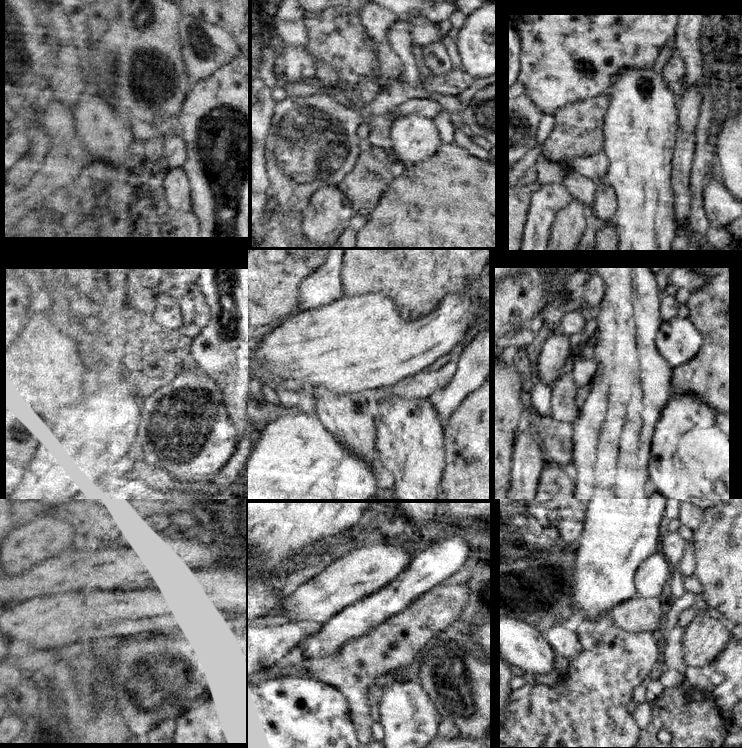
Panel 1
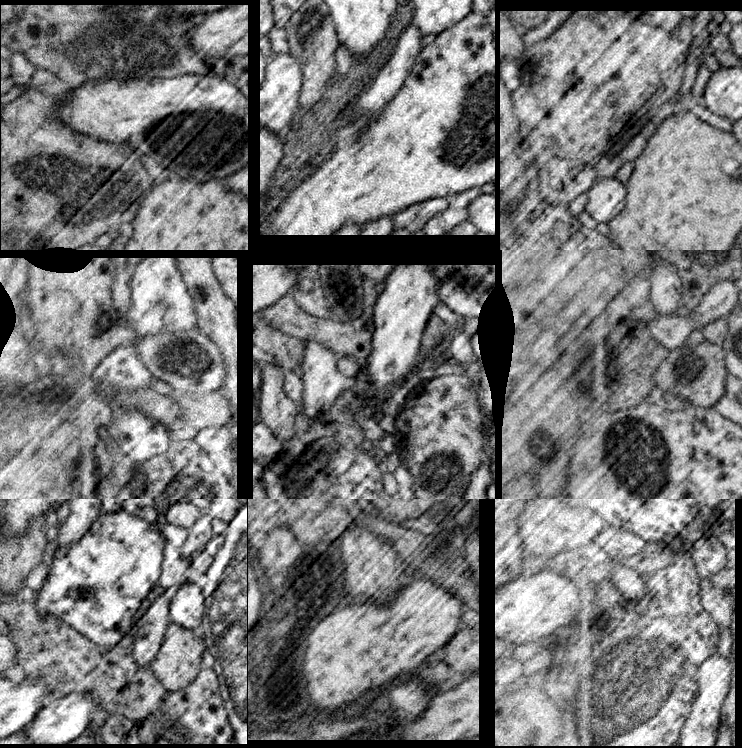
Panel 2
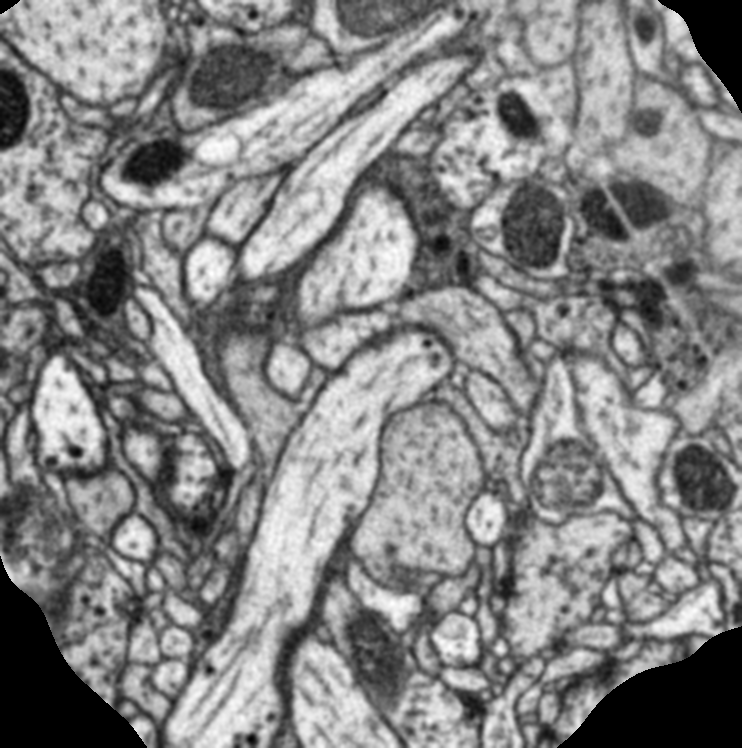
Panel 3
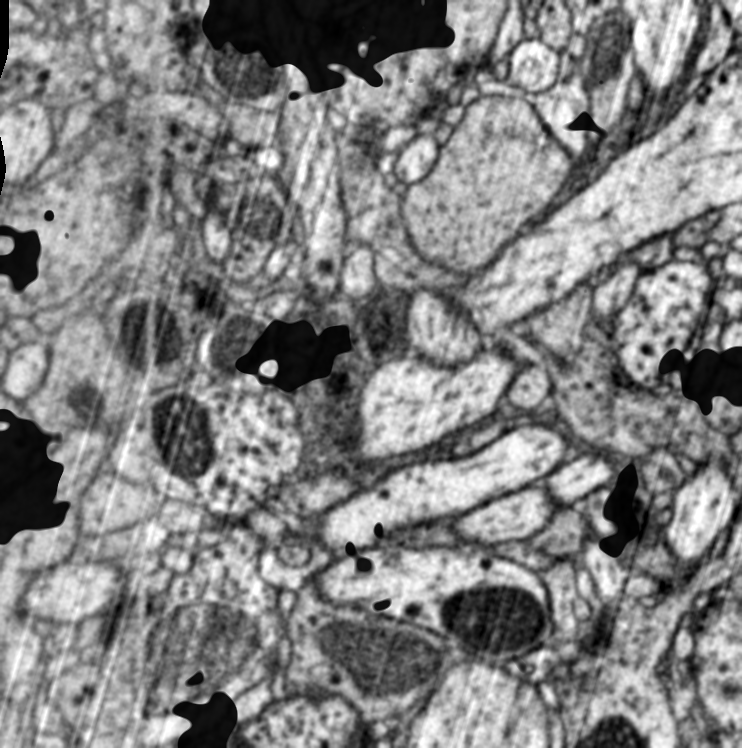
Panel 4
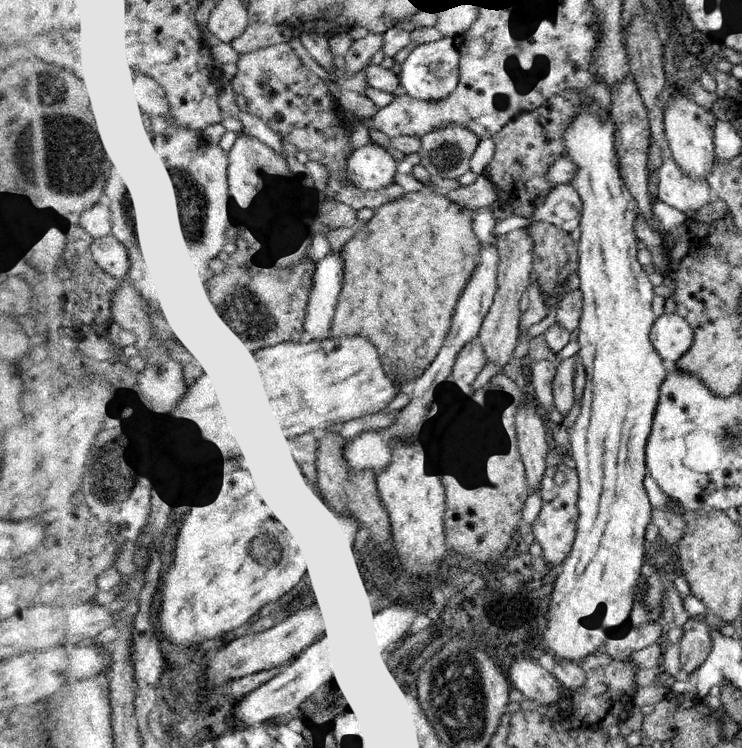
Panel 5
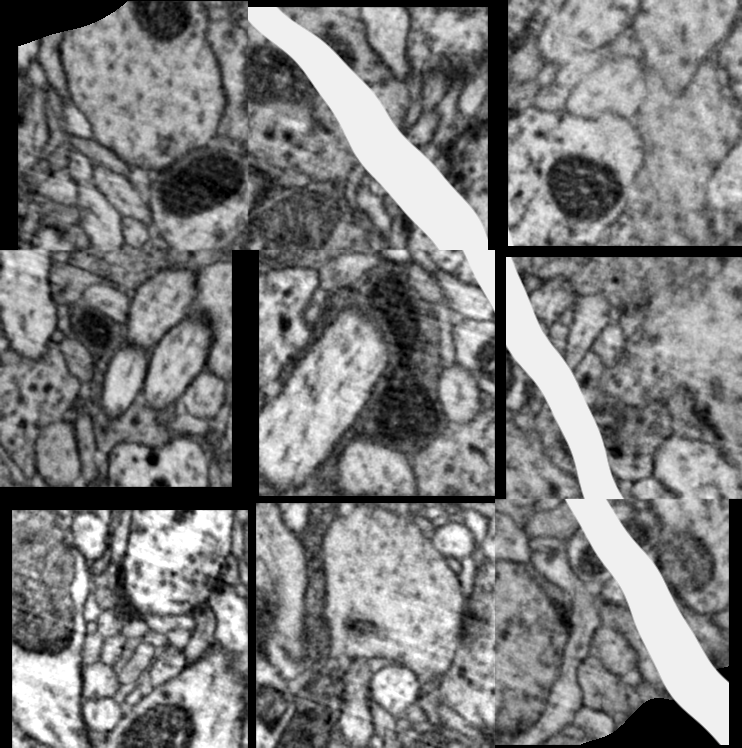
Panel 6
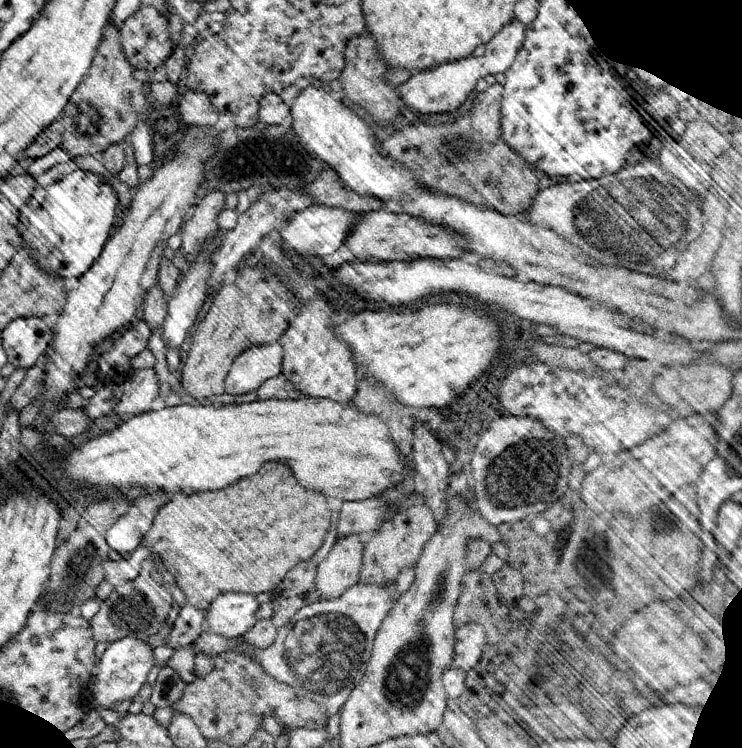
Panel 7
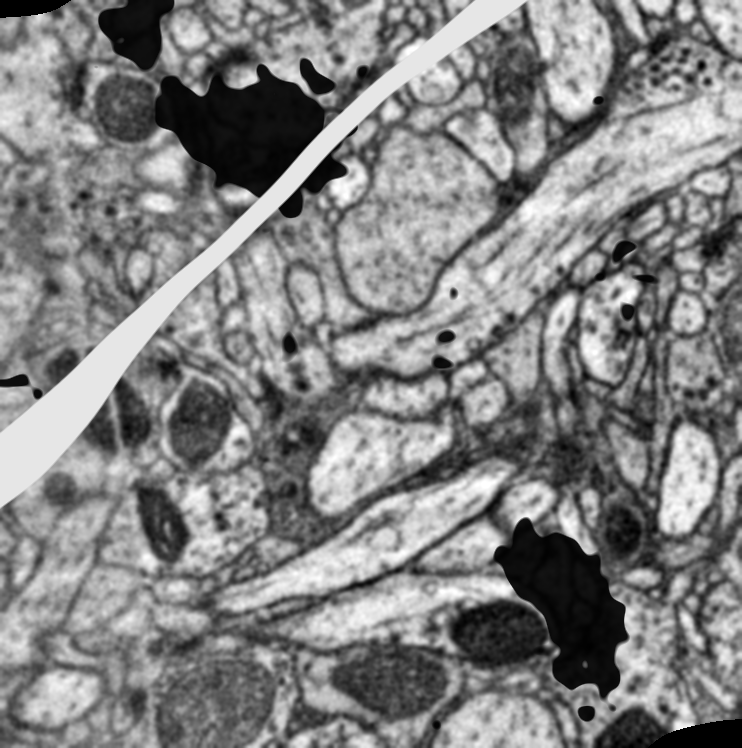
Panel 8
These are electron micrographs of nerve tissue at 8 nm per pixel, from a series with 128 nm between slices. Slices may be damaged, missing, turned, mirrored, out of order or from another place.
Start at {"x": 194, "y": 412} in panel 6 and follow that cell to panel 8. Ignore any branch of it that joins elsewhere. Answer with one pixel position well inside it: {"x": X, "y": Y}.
{"x": 483, "y": 404}

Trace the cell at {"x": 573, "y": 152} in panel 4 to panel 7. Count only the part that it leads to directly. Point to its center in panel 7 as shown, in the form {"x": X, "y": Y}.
{"x": 123, "y": 533}

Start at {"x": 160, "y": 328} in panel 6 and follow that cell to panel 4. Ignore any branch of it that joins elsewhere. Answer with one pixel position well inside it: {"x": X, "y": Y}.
{"x": 522, "y": 515}

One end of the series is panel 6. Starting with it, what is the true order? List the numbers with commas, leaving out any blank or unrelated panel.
6, 2, 4, 8, 3, 7, 1, 5

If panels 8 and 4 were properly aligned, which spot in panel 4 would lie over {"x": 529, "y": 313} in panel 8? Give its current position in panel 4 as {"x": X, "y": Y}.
{"x": 577, "y": 300}

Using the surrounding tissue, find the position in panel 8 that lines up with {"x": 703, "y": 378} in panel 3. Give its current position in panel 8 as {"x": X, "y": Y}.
{"x": 82, "y": 196}

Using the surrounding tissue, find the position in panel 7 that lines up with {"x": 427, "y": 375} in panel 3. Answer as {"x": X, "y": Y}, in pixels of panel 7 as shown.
{"x": 330, "y": 480}

